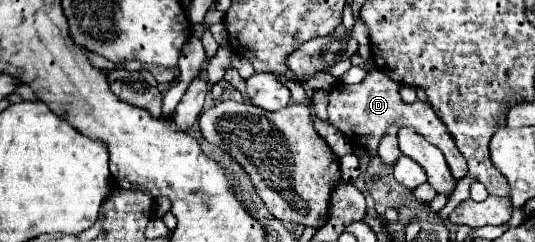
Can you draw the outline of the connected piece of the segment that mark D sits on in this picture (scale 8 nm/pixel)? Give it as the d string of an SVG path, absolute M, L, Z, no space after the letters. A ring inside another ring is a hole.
M378 69L370 71L364 77L364 81L358 83L358 85L340 83L328 95L328 121L338 131L342 131L352 145L358 145L358 147L362 147L362 149L366 149L370 153L376 153L378 143L384 137L384 129L388 129L392 125L410 127L418 135L422 135L426 141L436 145L444 153L452 175L456 179L462 179L466 175L466 161L464 161L462 153L458 151L458 147L454 145L454 139L450 137L448 129L444 127L440 117L434 113L432 105L430 103L422 103L422 101L414 101L414 103L408 105L408 103L400 101L398 89L400 89L400 83L392 81L388 75L380 73Z

